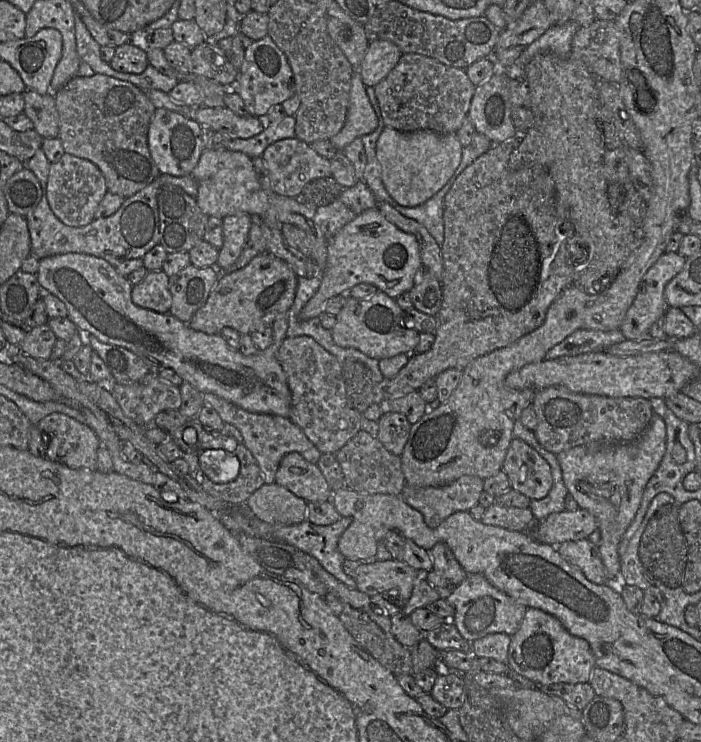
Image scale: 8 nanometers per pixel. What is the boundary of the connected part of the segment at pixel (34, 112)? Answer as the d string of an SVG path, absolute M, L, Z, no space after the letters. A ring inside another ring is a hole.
M26 89L23 92L25 107L23 113L32 121L33 130L43 138L58 138L59 115L54 95L41 95Z

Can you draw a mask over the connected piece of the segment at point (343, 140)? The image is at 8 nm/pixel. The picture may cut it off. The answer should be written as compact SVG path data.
M353 71L346 121L341 131L330 141L341 152L353 140L375 131L378 124L379 119L369 100L360 71Z

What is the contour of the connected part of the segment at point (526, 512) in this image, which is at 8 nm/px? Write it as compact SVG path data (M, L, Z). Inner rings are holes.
M497 504L487 507L480 521L515 532L526 532L538 522L530 508L520 509Z

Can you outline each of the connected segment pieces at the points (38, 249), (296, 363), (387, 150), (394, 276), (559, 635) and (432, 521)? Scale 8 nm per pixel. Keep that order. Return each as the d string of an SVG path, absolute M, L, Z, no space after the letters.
M39 148L25 165L37 177L42 188L39 204L25 217L31 238L30 256L39 260L58 254L82 253L102 258L116 267L125 260L142 259L150 249L159 244L160 222L157 204L159 189L164 185L178 186L194 198L198 192L198 183L190 175L179 177L160 173L148 186L124 199L120 208L111 216L95 218L85 226L72 227L65 225L56 217L46 197L50 162L44 151Z
M305 335L286 337L277 350L291 392L288 418L302 429L308 439L322 453L335 454L362 429L362 413L373 404L381 403L381 382L375 384L373 373L363 362L355 359L339 361L313 338Z
M384 127L376 142L376 157L381 165L382 182L390 196L405 207L419 206L439 192L457 170L462 153L463 147L455 134L438 134L431 130L401 132Z
M377 207L365 210L346 224L334 236L328 240L327 263L322 272L320 286L305 304L299 314L300 320L309 320L320 317L325 312L326 301L360 283L375 286L379 291L387 294L393 299L406 294L414 285L417 272L423 267L420 257L419 245L412 234L400 230L388 221Z
M528 608L519 630L511 636L506 664L510 670L535 684L588 683L595 658L589 643L571 635L554 616Z
M463 476L440 487L405 486L400 497L424 516L430 528L436 528L450 515L477 506L483 485L478 476Z

